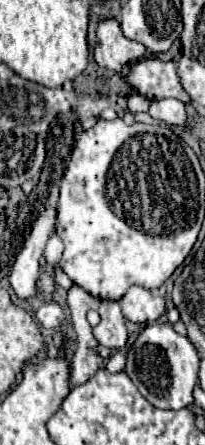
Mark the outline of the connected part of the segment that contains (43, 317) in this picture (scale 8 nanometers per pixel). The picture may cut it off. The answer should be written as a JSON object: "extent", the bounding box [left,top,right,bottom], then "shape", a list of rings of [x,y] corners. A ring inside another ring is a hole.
{"extent":[35,302,65,330],"shape":[[[47,302],[47,304],[43,304],[43,306],[35,312],[35,320],[37,320],[37,324],[39,324],[41,328],[45,328],[45,330],[55,330],[55,328],[59,328],[59,324],[65,320],[65,314],[63,314],[63,310],[61,310],[59,304]]]}

